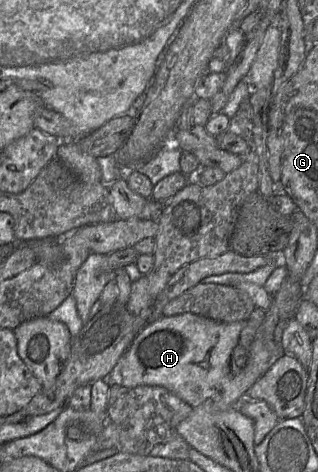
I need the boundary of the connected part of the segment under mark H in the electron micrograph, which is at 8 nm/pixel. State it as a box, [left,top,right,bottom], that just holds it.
[109,313,277,410]

